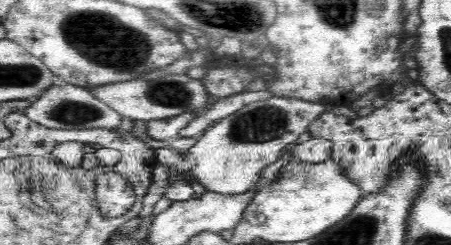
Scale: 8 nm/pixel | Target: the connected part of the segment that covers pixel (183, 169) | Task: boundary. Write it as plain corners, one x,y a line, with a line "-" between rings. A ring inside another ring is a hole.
274,96
255,101
210,125
208,130
201,134
197,144
186,153
178,153
170,148
160,148
156,150
156,160
159,164
176,169
180,178
186,182
189,178
198,181
206,187
206,190
220,194
242,194
255,186
256,182
260,180
262,170
268,164
272,164
282,157
286,145
296,144
300,134
306,132
306,128
316,118
320,118
324,112
328,112
324,103
284,96

